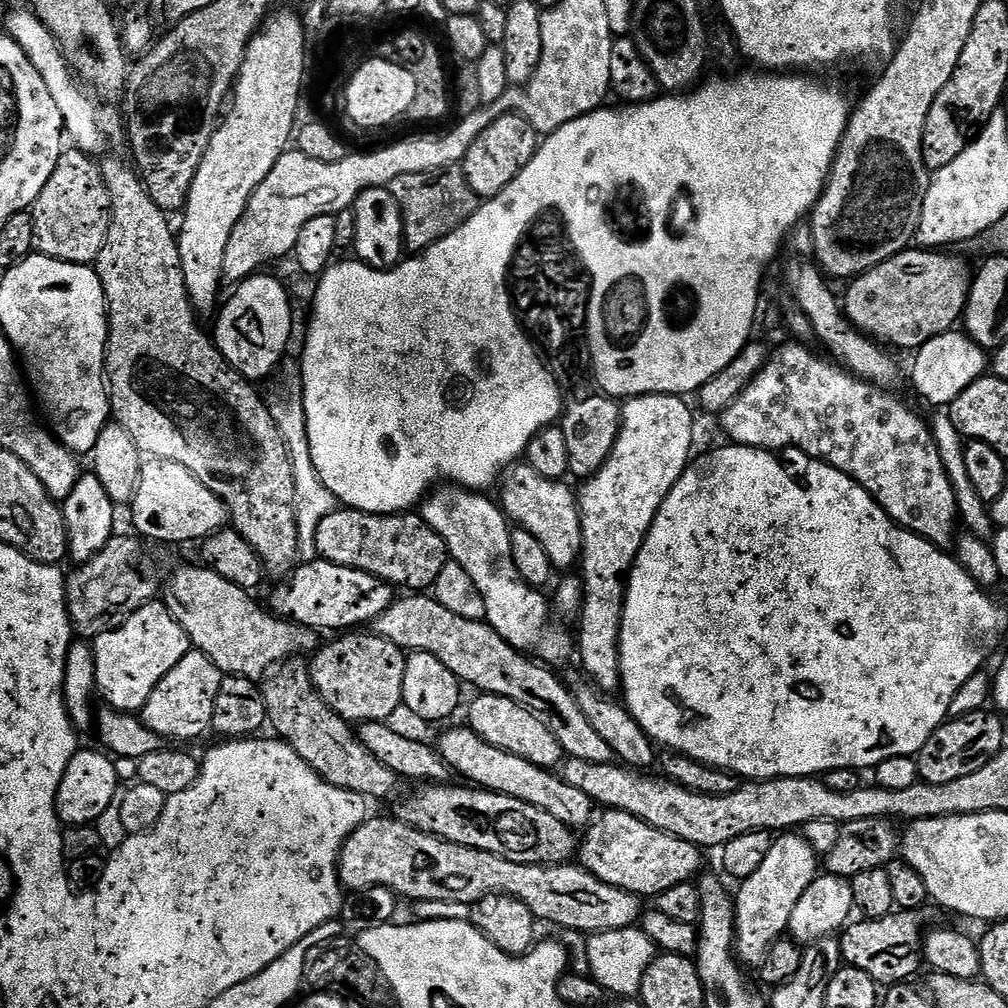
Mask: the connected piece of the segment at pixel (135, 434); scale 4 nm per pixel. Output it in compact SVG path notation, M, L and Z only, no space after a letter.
M120 160L103 161L100 164L100 173L104 176L106 190L110 194L112 203L112 221L106 234L106 242L98 254L95 262L96 273L102 282L104 300L108 303L108 348L104 352L104 375L106 377L106 387L108 389L108 402L111 415L115 423L122 425L128 431L130 438L138 446L138 450L145 457L158 460L169 460L178 462L178 466L186 466L206 490L210 490L219 500L224 503L228 511L228 518L231 527L236 529L246 542L258 554L258 558L264 564L265 573L276 576L287 577L289 573L297 567L300 551L298 550L298 524L296 522L296 511L294 510L294 470L292 469L292 459L288 453L286 442L270 414L265 397L256 393L257 385L241 372L236 371L231 364L225 360L216 341L211 335L208 336L200 329L198 313L188 301L188 291L184 285L184 275L180 269L180 246L177 233L174 231L174 224L171 224L169 213L162 211L150 198L150 194L144 189L144 182L131 167L128 168Z

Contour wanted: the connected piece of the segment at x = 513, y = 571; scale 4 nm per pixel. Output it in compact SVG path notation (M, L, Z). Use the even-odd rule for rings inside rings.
M459 486L445 487L445 492L436 490L423 501L422 515L424 521L433 528L446 542L449 557L470 574L474 586L480 591L482 602L486 602L486 623L495 630L511 648L525 653L548 666L564 664L574 656L574 636L564 628L555 628L553 613L550 611L550 600L543 596L539 587L527 584L518 574L516 563L512 557L512 541L506 538L510 532L510 521L504 515L495 499L487 500L487 495L477 494Z

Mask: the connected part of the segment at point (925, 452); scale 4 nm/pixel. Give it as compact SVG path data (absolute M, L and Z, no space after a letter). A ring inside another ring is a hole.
M791 342L792 344L784 344L776 353L769 355L764 362L762 371L748 383L744 388L744 393L734 400L734 402L724 412L719 413L718 420L724 427L724 432L729 436L733 445L742 448L763 448L773 454L780 454L783 448L797 448L800 452L812 456L813 461L821 464L829 464L831 468L836 468L839 472L845 472L846 475L854 482L858 482L863 488L880 503L880 508L887 516L899 524L900 527L908 529L909 532L918 534L923 540L928 540L938 548L947 549L949 545L957 539L958 536L958 511L956 505L956 495L954 494L954 486L950 482L950 478L946 472L946 466L942 462L940 452L936 449L936 440L932 437L932 429L927 419L923 420L918 413L912 408L907 408L898 397L892 396L891 391L878 388L875 384L870 384L866 380L860 380L853 376L847 368L833 362L831 359L819 356L814 349L808 348L807 343Z

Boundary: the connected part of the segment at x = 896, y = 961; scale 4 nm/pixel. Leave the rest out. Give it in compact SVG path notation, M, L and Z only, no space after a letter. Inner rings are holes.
M893 911L882 919L867 918L849 923L839 937L840 954L843 963L850 968L866 970L877 985L891 986L913 979L912 975L922 968L922 941L926 927L920 921L919 911Z

